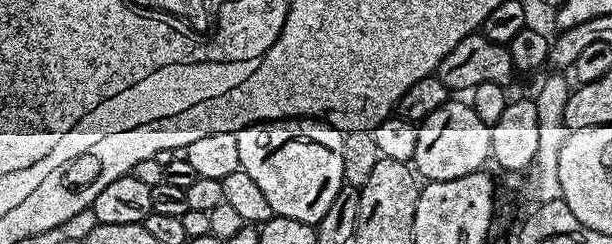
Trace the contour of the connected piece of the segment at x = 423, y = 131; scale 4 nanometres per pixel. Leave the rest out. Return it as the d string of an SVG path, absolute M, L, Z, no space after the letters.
M475 107L470 114L438 114L435 110L417 125L416 149L408 163L410 168L426 182L477 173L486 164L482 158L482 130L487 126Z

